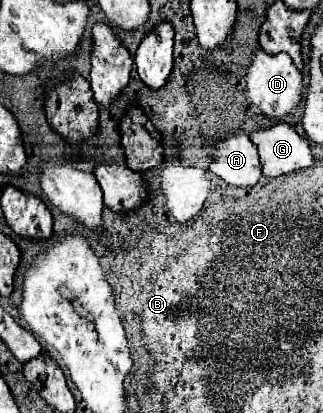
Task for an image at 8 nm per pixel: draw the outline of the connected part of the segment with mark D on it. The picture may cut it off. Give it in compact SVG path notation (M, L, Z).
M259 50L253 56L253 64L247 70L247 92L255 106L263 110L265 116L273 120L291 120L297 106L303 100L303 74L295 68L291 56L287 54L275 54L269 56L263 50Z

